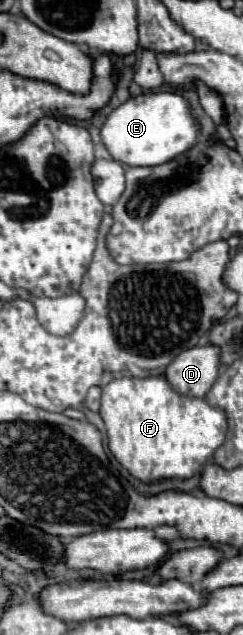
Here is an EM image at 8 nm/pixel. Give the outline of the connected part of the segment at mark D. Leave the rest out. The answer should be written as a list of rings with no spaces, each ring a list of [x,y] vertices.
[[[205,345],[181,351],[181,355],[169,363],[163,375],[179,395],[203,399],[209,387],[215,383],[219,367],[221,363],[217,359],[217,347]]]

